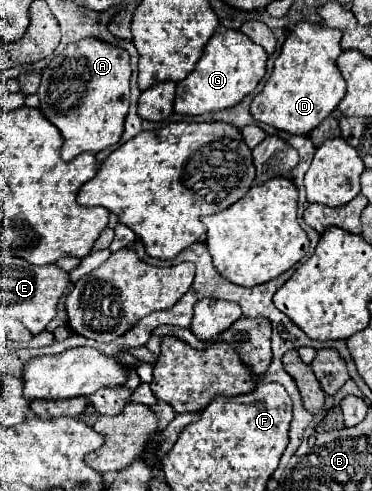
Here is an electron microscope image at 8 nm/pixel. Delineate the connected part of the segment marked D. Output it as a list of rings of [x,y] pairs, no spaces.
[[[299,22],[285,40],[263,92],[251,102],[253,118],[289,134],[305,136],[315,130],[337,108],[347,92],[347,84],[335,64],[337,56],[343,52],[339,42],[341,30]]]

